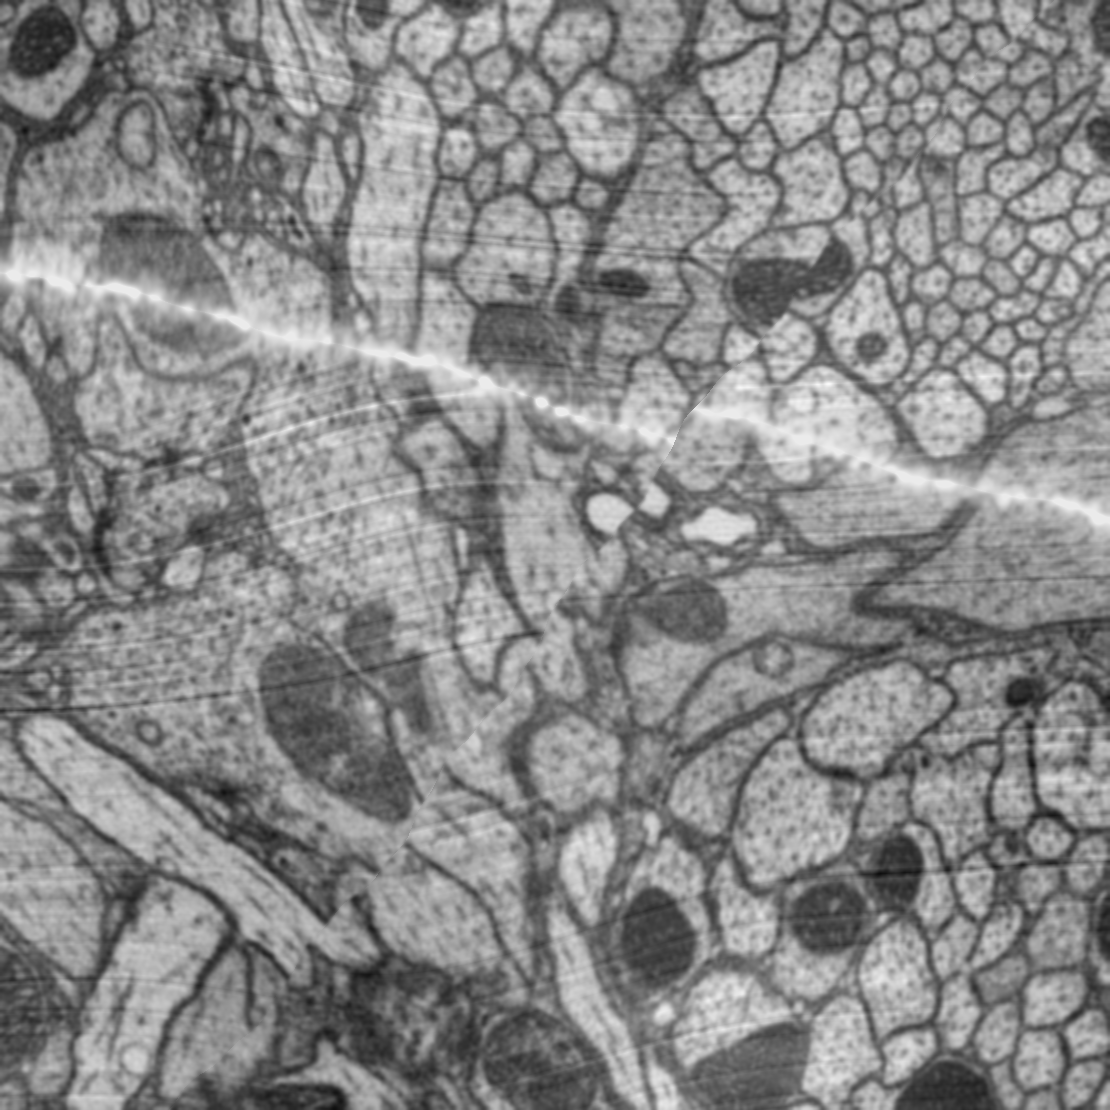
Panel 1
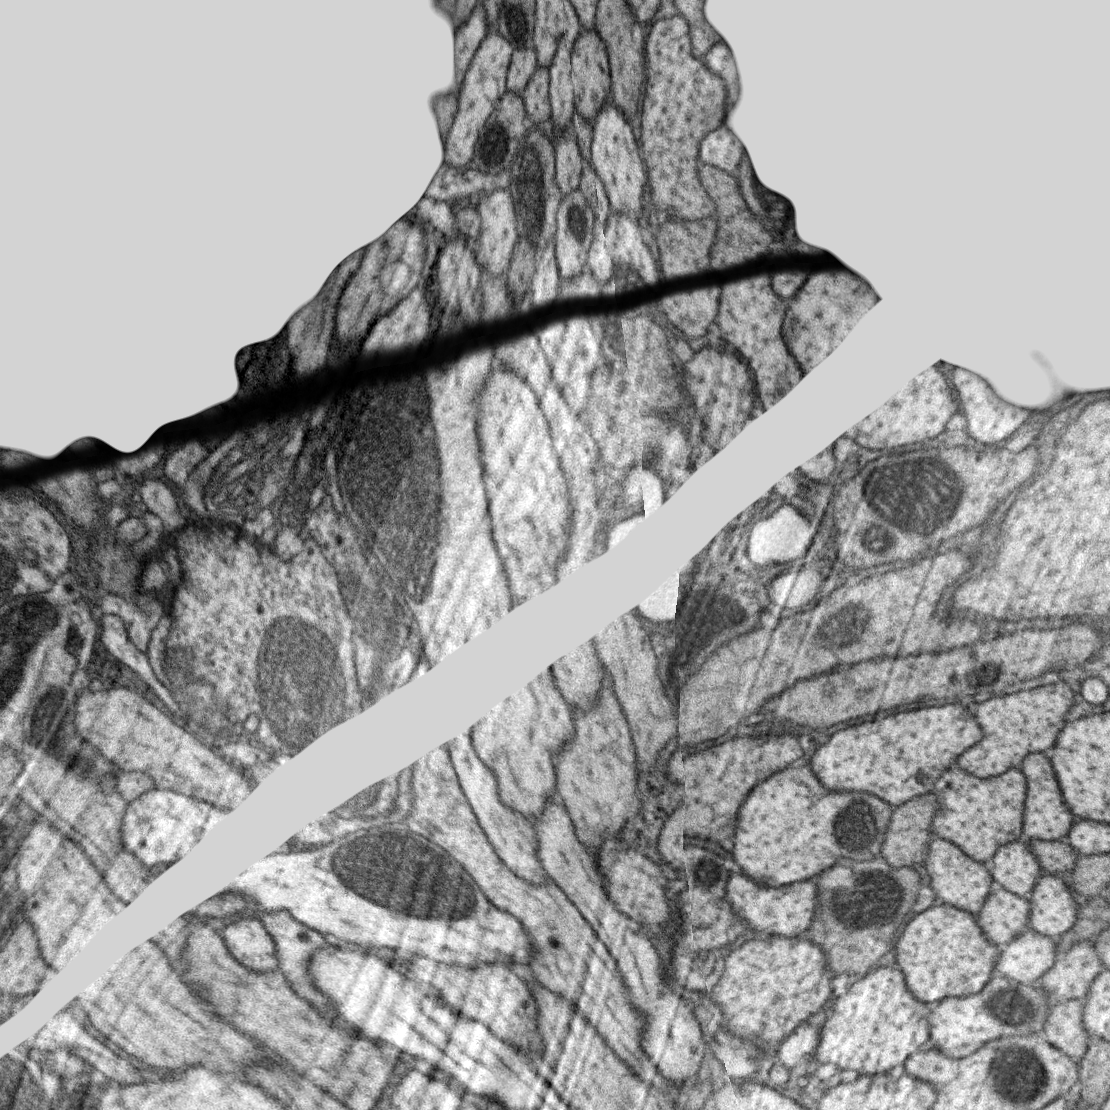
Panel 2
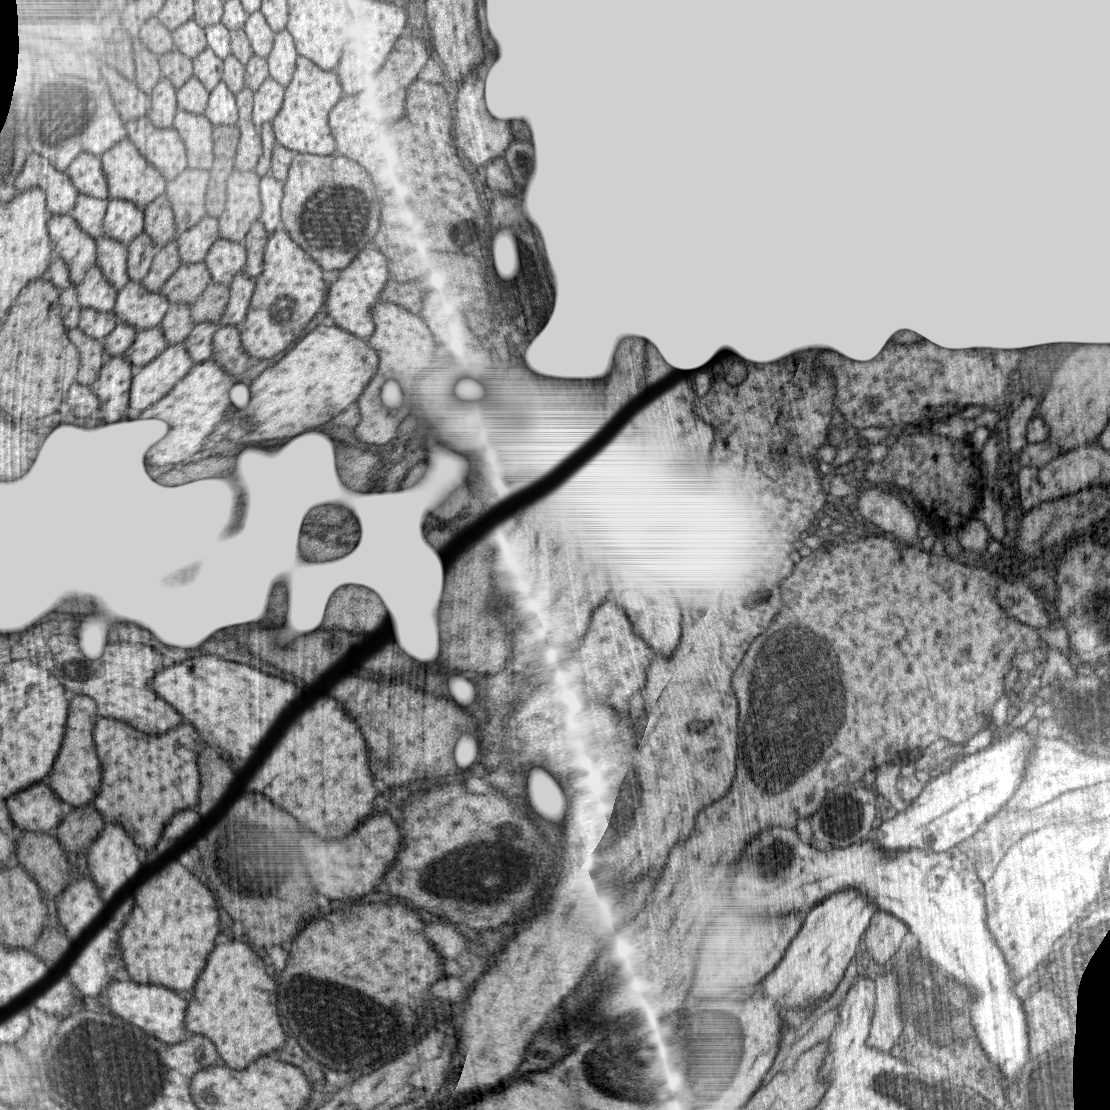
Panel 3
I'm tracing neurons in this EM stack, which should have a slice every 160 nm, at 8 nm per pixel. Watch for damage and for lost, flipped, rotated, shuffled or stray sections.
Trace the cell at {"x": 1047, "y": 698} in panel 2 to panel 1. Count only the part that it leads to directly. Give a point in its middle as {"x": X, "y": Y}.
{"x": 989, "y": 690}

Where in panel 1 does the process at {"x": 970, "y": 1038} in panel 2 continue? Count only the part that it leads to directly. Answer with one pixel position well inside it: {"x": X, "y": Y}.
{"x": 902, "y": 1056}

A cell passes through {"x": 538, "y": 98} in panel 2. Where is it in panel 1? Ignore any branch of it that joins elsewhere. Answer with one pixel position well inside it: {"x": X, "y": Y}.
{"x": 490, "y": 74}

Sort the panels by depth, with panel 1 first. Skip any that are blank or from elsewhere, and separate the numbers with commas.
1, 3, 2

